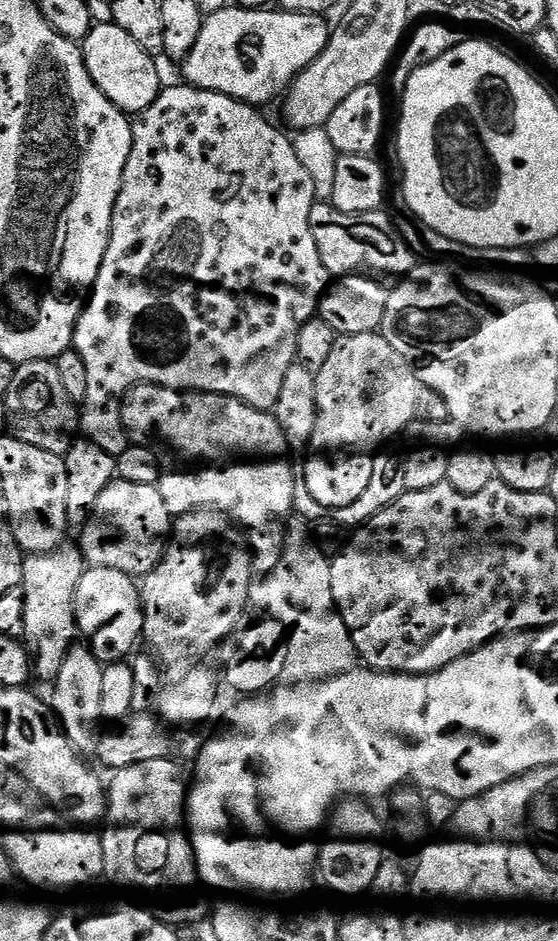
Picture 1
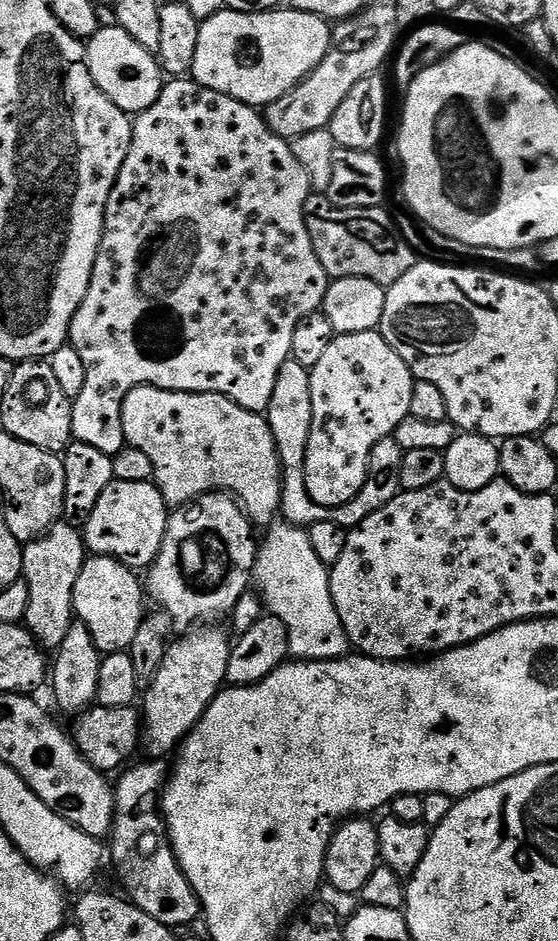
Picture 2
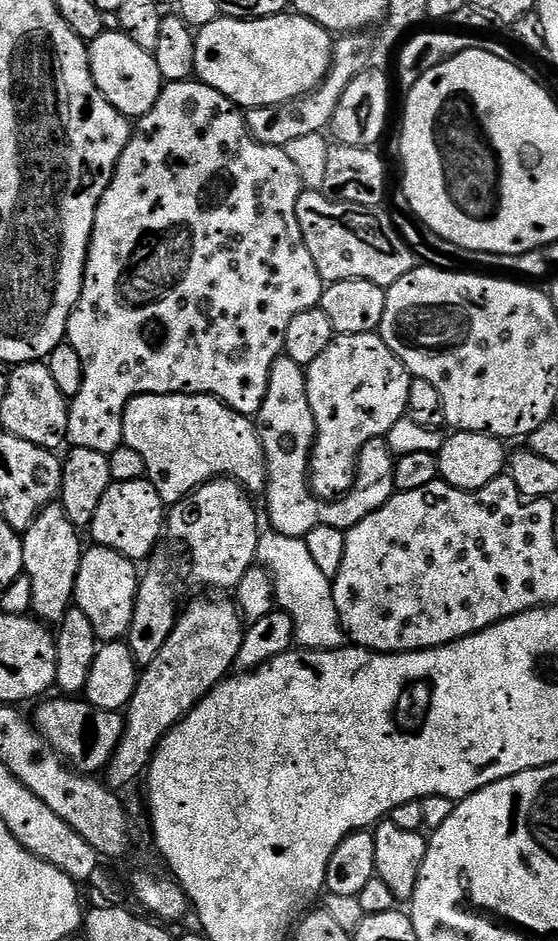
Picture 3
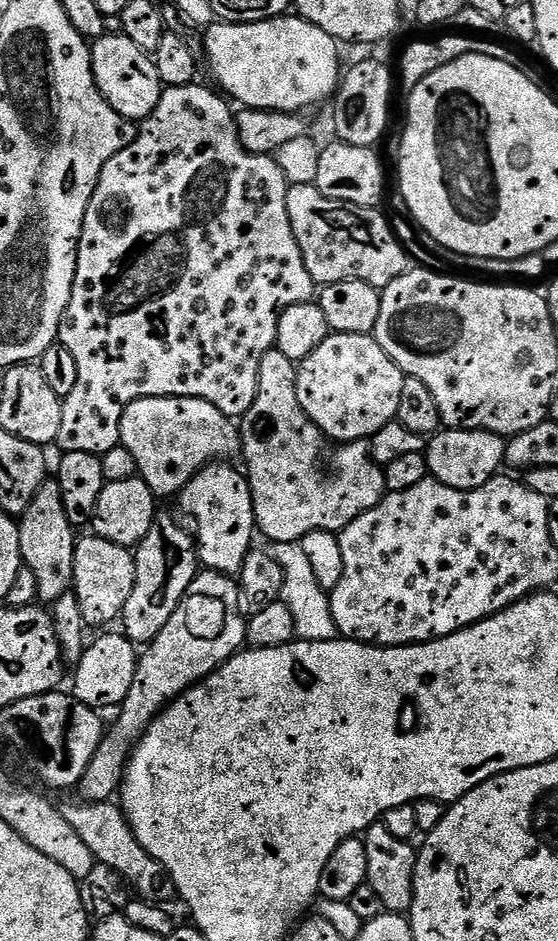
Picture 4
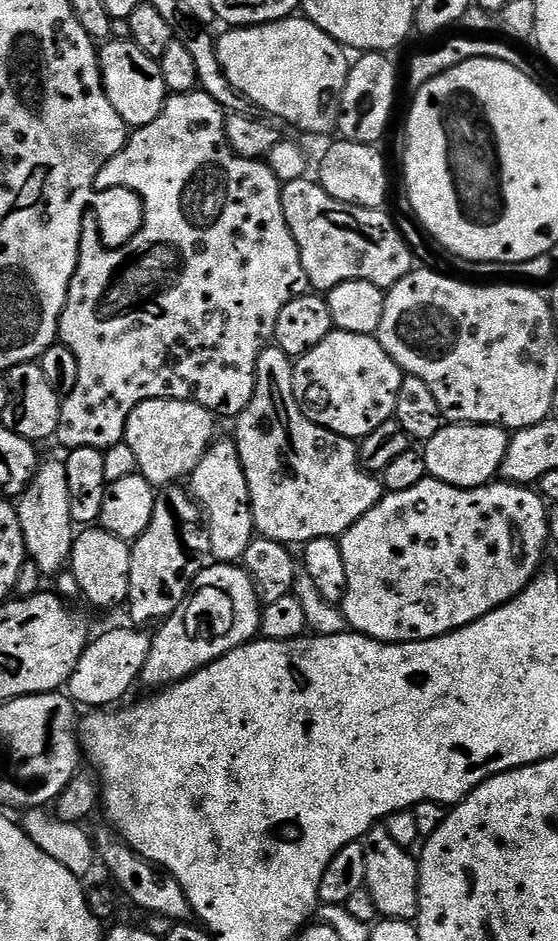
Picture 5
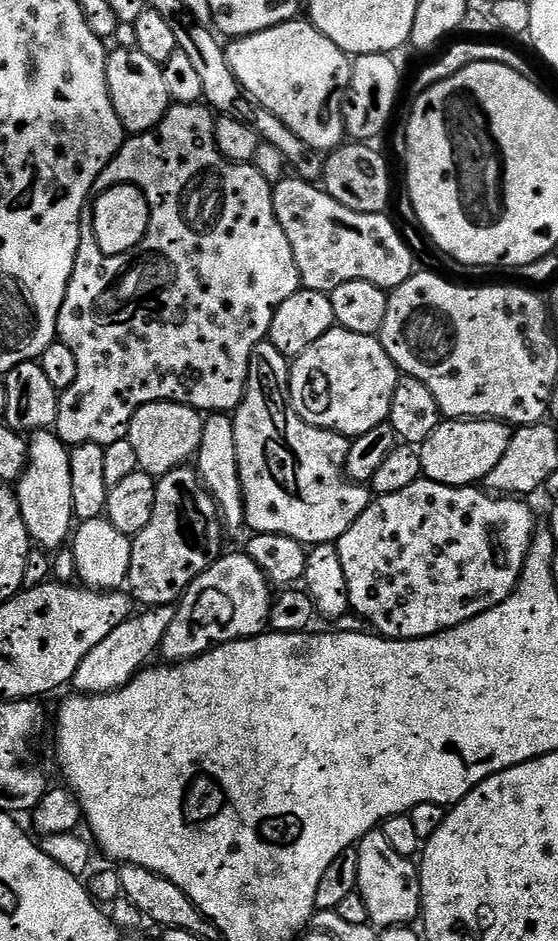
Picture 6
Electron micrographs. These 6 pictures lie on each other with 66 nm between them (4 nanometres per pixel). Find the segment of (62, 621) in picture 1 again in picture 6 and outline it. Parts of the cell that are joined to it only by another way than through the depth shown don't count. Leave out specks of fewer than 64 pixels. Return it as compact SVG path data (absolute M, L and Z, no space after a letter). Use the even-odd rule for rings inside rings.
M52 430L31 433L27 442L28 465L24 467L19 480L15 481L16 501L31 543L44 550L59 550L69 543L74 531L68 457L70 448Z

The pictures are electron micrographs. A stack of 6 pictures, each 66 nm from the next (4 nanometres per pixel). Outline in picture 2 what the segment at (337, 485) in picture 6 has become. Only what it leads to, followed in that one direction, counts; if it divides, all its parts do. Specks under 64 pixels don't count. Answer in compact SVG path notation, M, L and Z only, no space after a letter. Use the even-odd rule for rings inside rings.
M289 359L278 370L278 382L274 382L274 394L270 398L270 406L266 413L270 430L274 434L274 442L278 446L280 471L284 473L280 512L283 519L290 524L311 526L323 520L333 520L346 529L353 529L362 523L370 514L374 514L382 506L386 506L399 496L402 489L402 458L404 453L395 438L378 442L370 454L368 463L368 477L362 490L351 502L341 508L327 508L318 506L310 498L306 490L304 477L304 459L306 458L306 442L310 438L312 429L312 403L310 402L310 371L303 368L297 360Z

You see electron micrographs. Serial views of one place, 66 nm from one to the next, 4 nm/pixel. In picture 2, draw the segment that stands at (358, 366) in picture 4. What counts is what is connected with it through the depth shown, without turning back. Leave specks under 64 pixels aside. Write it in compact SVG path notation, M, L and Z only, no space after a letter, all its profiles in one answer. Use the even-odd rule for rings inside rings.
M379 331L362 334L337 334L334 342L324 351L318 366L310 370L310 402L312 403L312 429L306 442L304 477L306 490L318 506L341 508L362 490L368 477L370 454L378 442L389 439L396 427L407 418L414 377L412 371L398 358L398 350L386 342Z

